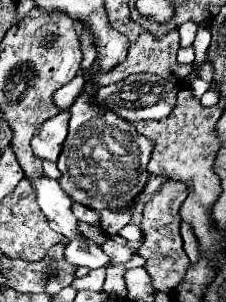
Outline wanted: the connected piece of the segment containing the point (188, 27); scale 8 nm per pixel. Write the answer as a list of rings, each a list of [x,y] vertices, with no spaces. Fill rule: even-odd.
[[[184,23],[180,29],[180,43],[182,47],[190,47],[196,39],[196,33],[198,33],[198,25],[196,23]]]

